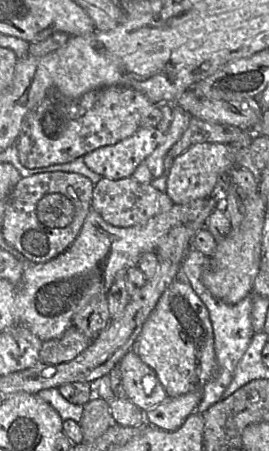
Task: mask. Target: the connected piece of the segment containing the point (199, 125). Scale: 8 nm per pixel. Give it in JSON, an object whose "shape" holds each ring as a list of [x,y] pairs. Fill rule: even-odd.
{"shape":[[[191,118],[187,129],[180,139],[170,148],[168,155],[171,164],[174,158],[186,151],[190,146],[198,143],[222,143],[231,144],[243,137],[251,137],[246,130],[233,125],[211,123]]]}

